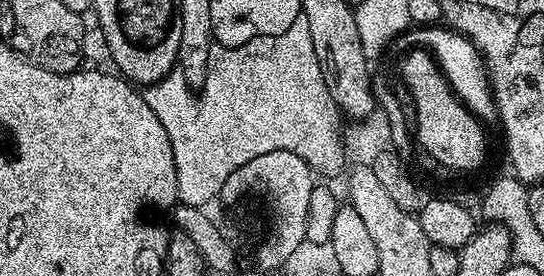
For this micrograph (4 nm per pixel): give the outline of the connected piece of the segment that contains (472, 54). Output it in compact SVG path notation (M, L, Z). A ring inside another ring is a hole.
M423 26L401 33L395 44L396 47L401 47L401 50L423 47L426 51L430 51L437 60L441 72L448 79L453 92L460 97L464 106L484 125L490 126L491 123L494 125L498 121L499 117L493 100L493 91L489 85L485 61L481 52L464 35L443 26Z

